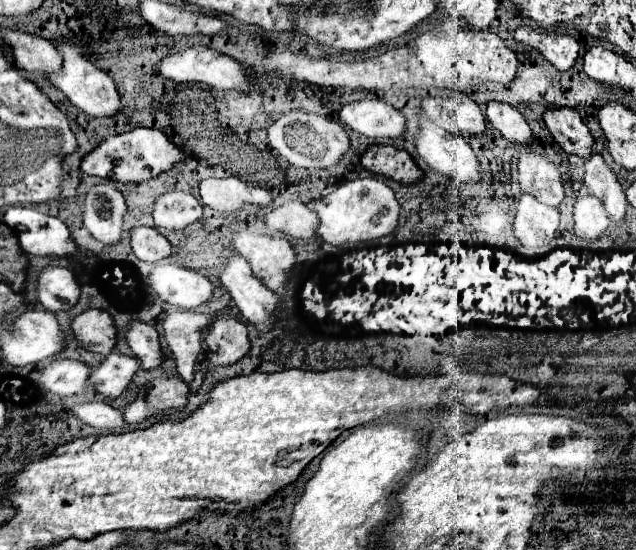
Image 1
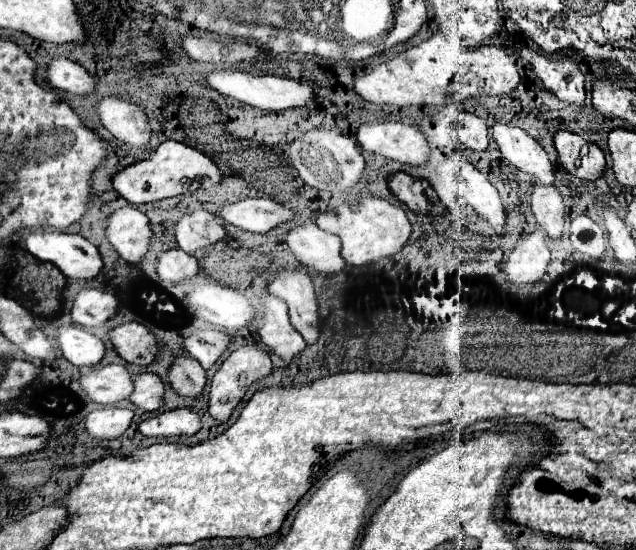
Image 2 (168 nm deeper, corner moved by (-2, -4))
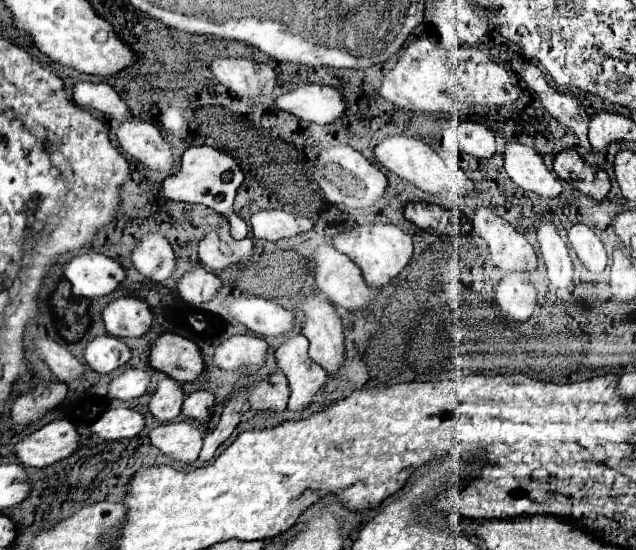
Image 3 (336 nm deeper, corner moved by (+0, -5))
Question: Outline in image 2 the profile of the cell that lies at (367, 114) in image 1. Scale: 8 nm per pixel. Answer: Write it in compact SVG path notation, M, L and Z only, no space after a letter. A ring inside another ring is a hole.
M400 121L364 123L360 125L356 139L364 151L412 167L422 167L430 157L426 137L416 127Z

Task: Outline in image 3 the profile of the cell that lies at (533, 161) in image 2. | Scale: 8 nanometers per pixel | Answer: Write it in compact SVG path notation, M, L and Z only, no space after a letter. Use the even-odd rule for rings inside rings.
M506 142L504 146L504 168L508 176L524 190L534 192L542 198L554 198L562 192L558 176L554 176L546 166L542 156L520 142Z

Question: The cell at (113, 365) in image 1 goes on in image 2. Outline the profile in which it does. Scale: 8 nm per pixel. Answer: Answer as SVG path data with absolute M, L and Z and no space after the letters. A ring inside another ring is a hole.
M142 373L134 379L134 391L130 395L130 401L144 411L158 411L164 405L164 391L166 385L158 375Z

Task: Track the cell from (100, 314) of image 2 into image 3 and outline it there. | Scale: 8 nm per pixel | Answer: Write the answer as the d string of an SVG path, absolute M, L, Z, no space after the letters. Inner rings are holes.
M118 298L102 308L102 322L112 336L142 336L150 324L152 314L142 300Z

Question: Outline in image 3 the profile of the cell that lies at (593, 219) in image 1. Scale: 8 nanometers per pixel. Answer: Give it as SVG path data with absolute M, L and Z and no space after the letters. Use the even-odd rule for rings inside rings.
M574 224L568 230L568 240L588 270L602 272L606 268L606 250L590 226Z

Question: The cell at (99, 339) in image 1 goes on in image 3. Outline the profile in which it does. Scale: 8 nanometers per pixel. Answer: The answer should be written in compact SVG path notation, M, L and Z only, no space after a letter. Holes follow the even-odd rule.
M164 332L150 346L150 366L178 382L196 382L204 370L200 348L178 334Z

